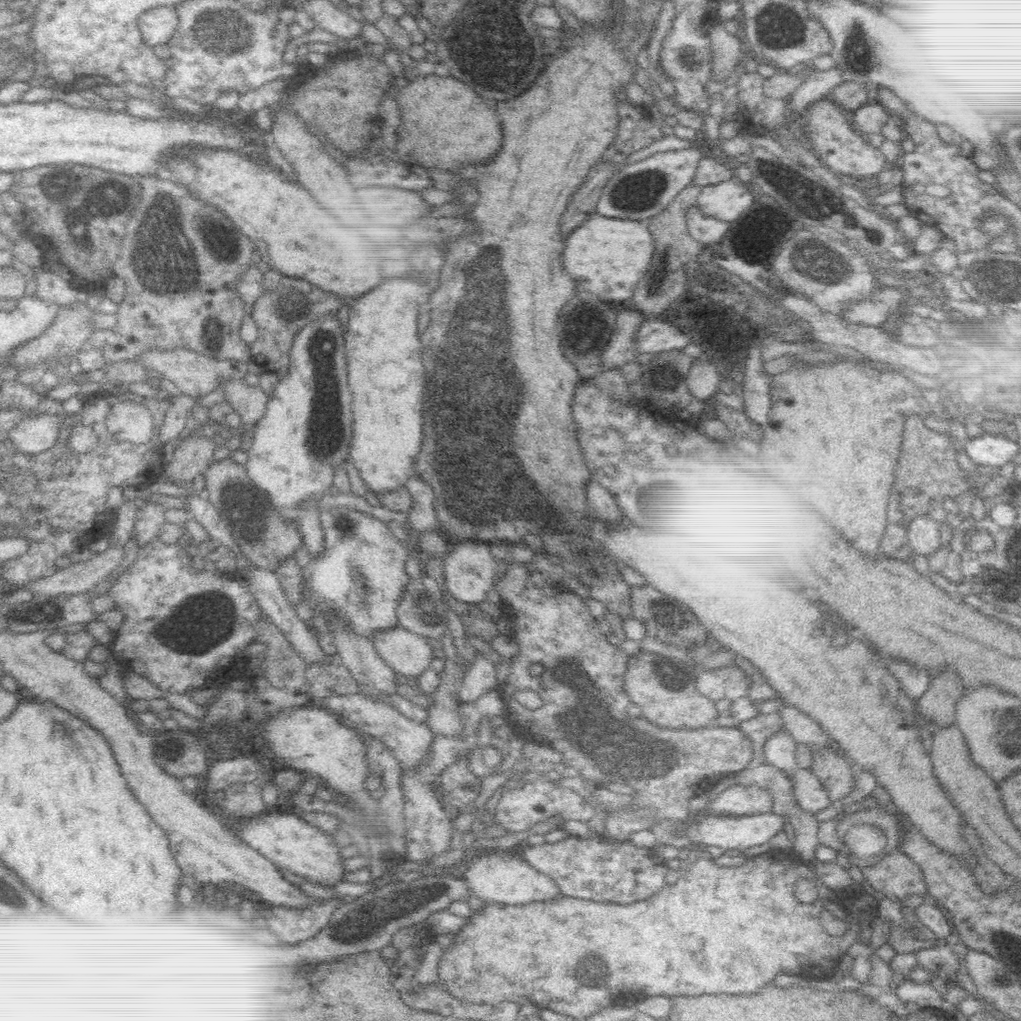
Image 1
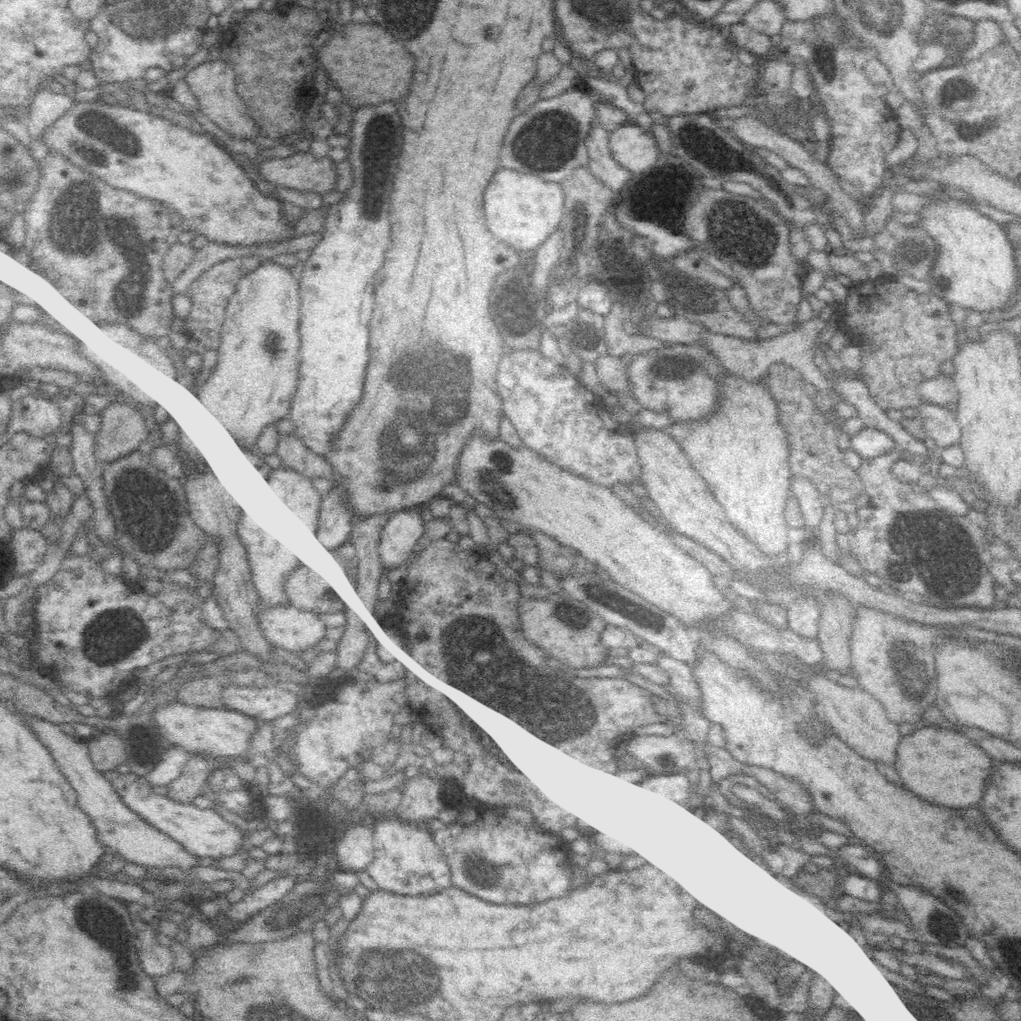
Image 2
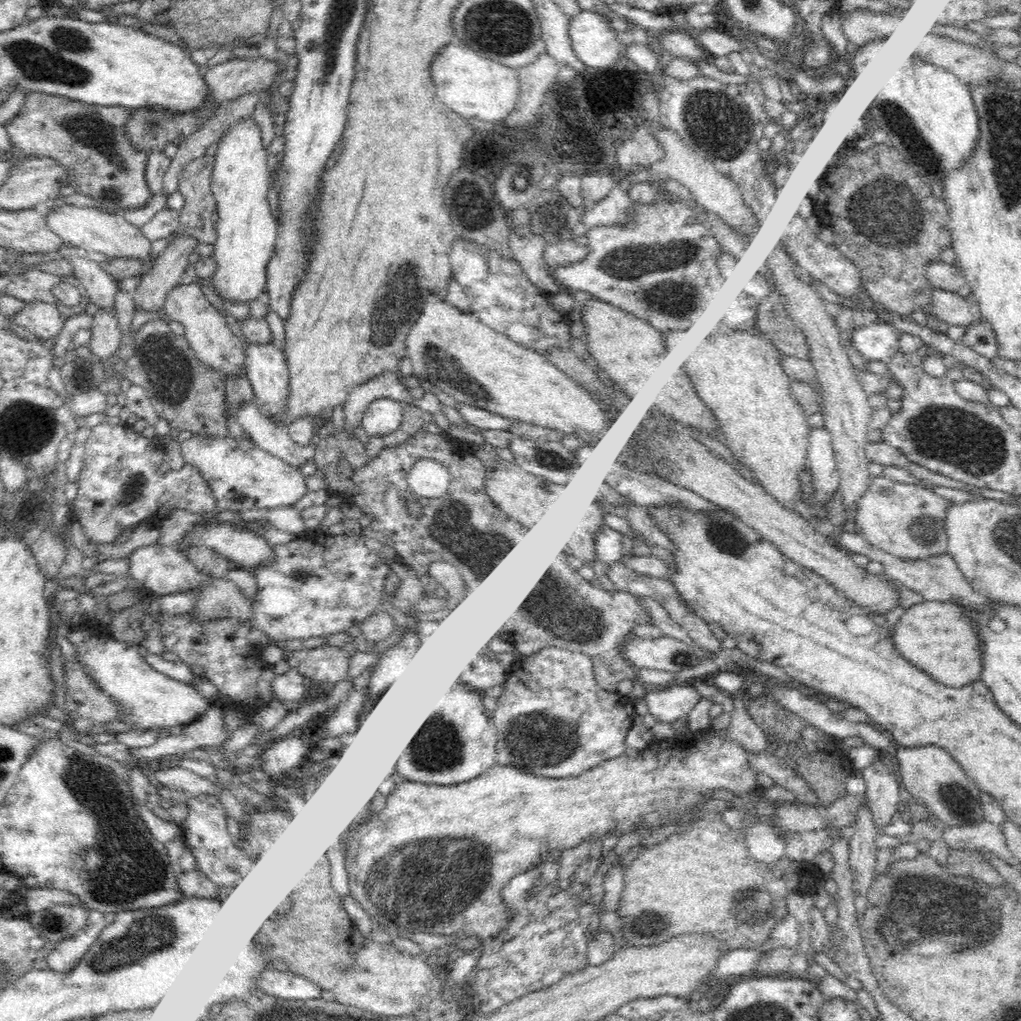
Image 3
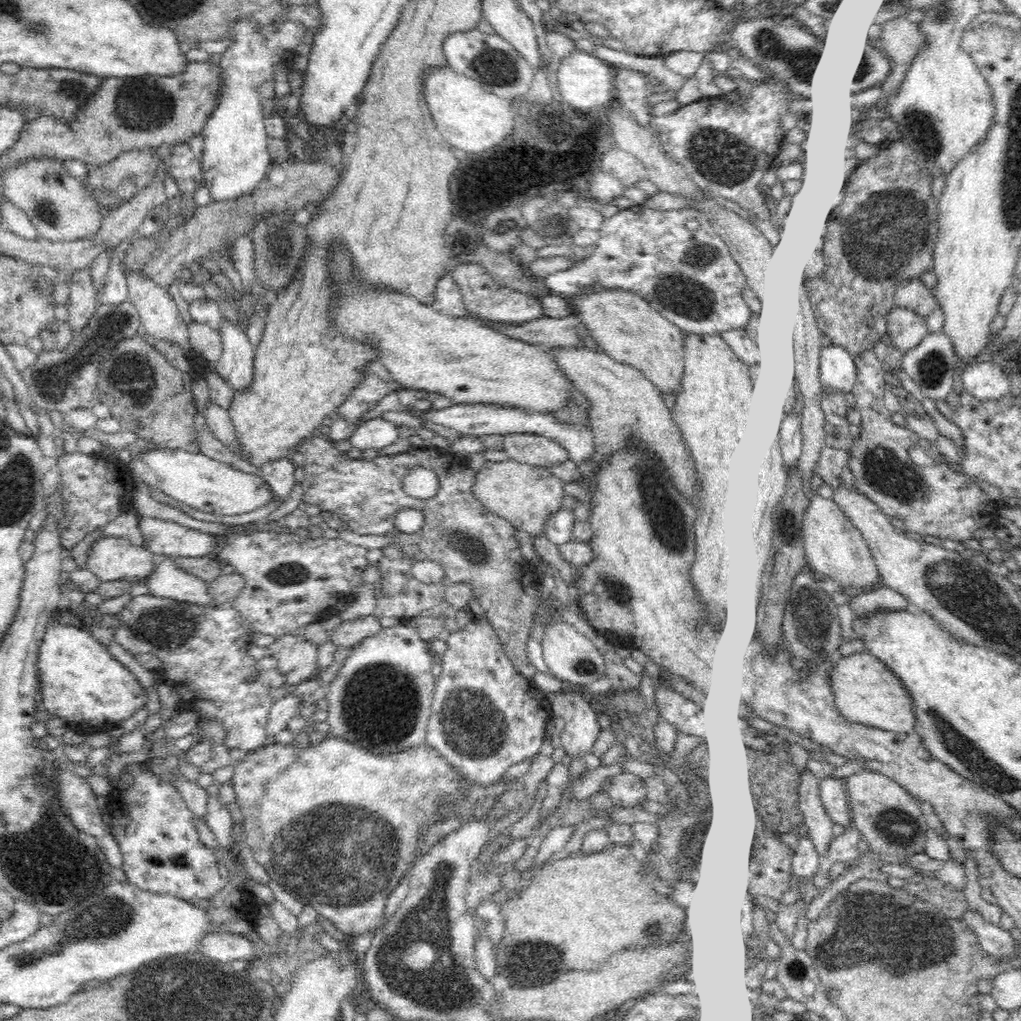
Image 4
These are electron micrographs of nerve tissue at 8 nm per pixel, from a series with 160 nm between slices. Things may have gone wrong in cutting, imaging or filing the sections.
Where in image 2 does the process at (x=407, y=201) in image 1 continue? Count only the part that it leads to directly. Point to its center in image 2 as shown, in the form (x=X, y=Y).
(x=305, y=173)

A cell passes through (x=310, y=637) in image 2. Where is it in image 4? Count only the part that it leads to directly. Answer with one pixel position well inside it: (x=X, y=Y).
(x=201, y=481)

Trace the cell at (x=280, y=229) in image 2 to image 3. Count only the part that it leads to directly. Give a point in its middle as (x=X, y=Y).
(x=103, y=65)

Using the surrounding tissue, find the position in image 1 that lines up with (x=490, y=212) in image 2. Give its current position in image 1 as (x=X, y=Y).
(x=567, y=254)

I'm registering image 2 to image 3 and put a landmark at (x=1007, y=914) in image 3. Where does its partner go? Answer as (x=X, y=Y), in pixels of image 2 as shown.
(x=976, y=1020)

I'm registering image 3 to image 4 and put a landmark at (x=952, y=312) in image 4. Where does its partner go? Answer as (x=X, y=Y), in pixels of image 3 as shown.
(x=989, y=277)

